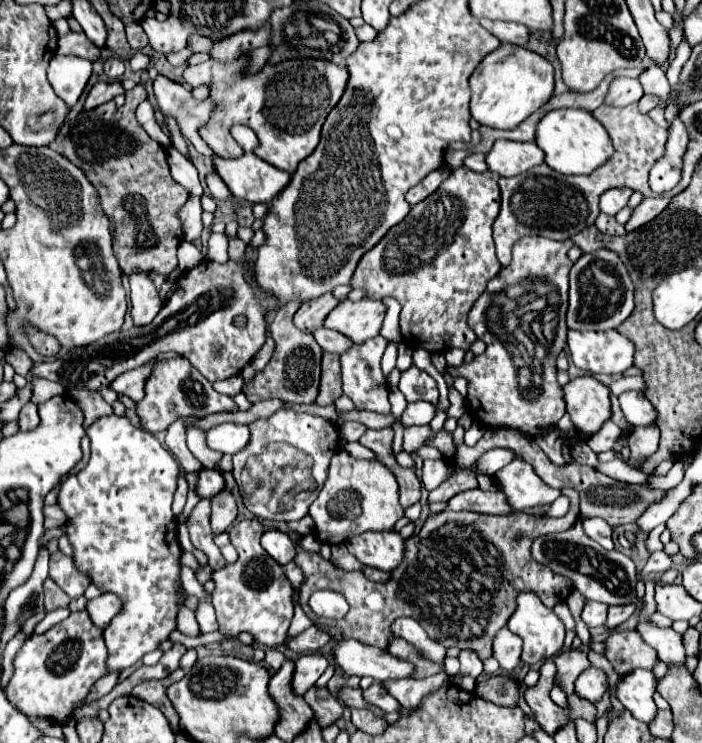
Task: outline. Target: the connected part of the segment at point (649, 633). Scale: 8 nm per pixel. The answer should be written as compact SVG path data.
M645 584L645 596L643 596L643 608L639 612L637 632L641 638L653 646L659 652L659 658L667 666L683 666L685 664L685 648L681 642L681 634L677 634L673 628L659 628L649 621L650 616L656 612L657 604L654 599L655 584Z

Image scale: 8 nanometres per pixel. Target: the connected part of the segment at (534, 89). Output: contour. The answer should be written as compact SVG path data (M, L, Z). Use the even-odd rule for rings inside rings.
M501 44L485 56L471 76L471 116L491 128L509 130L519 126L527 116L539 110L553 96L555 78L553 66L547 58L523 48Z

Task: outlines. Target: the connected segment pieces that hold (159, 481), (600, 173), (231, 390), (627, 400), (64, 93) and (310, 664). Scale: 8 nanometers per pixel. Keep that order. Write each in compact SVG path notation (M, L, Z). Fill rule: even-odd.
M111 414L111 416L99 418L97 422L93 422L93 424L89 426L87 436L89 436L89 440L91 440L91 458L89 458L87 466L85 466L81 472L77 472L75 476L69 476L69 478L61 484L61 490L59 490L59 494L57 494L57 504L59 504L61 510L69 516L69 524L67 524L65 534L67 534L67 538L69 538L69 542L71 542L71 546L73 546L73 562L75 562L77 570L83 572L101 592L113 592L115 596L121 598L121 612L119 612L117 618L113 618L113 622L105 628L105 634L103 634L103 636L105 636L105 644L107 644L107 650L109 650L109 662L107 662L109 670L125 670L125 668L133 666L135 662L139 662L147 652L157 650L159 642L163 642L163 640L169 638L169 634L171 634L171 632L175 630L175 626L177 626L177 612L179 612L179 608L185 606L185 600L187 600L187 594L185 594L185 592L179 592L179 588L181 588L179 572L181 572L181 554L183 554L183 550L181 550L179 540L177 540L177 516L171 512L173 494L175 494L175 490L177 490L179 464L177 464L177 460L173 458L173 454L171 454L167 448L163 448L163 446L159 444L159 440L157 440L153 434L145 432L143 428L131 426L131 422L129 422L125 416L115 416L115 414Z
M601 104L593 112L593 116L607 128L613 140L615 154L607 164L603 164L589 176L565 176L551 170L547 164L541 164L519 176L499 178L501 212L493 224L493 240L497 246L497 258L501 266L507 266L511 262L511 248L523 236L541 234L551 240L567 240L595 224L599 216L599 196L609 188L625 184L627 188L637 190L643 196L655 196L655 192L649 188L647 178L657 156L663 154L668 131L657 126L647 114L639 112L637 104L623 108Z
M240 375L213 383L213 388L217 390L217 392L231 397L234 397L237 393L241 392L242 387L243 378Z
M633 390L623 392L619 396L619 404L621 404L621 410L625 414L625 420L631 426L647 426L647 424L653 424L657 420L655 408L645 398L643 392L633 392Z
M59 56L51 58L47 78L55 94L73 108L91 76L91 62L79 56Z
M303 654L295 662L295 676L293 676L293 690L303 696L325 672L329 666L327 658L321 654Z

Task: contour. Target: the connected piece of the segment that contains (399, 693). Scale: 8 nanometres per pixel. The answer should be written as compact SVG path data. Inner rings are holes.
M445 671L425 679L403 678L399 680L391 680L385 682L383 686L401 702L403 708L415 708L421 704L421 700L425 696L429 696L429 692L435 692L437 686L441 688L447 677Z

